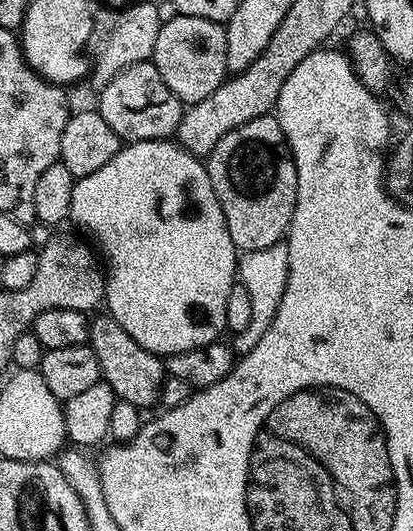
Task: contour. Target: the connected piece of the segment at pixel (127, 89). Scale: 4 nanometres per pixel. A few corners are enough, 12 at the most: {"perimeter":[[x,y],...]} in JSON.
{"perimeter":[[151,61],[98,90],[124,142],[170,138],[184,104]]}

